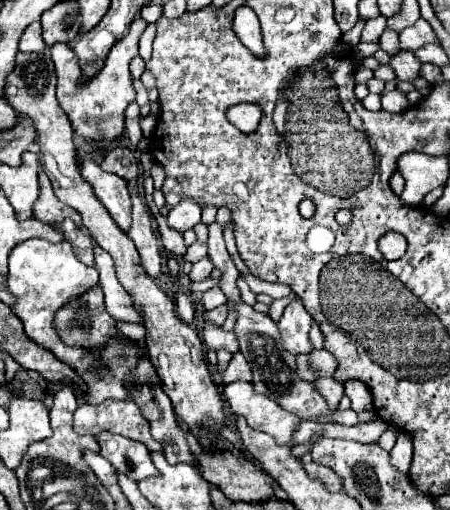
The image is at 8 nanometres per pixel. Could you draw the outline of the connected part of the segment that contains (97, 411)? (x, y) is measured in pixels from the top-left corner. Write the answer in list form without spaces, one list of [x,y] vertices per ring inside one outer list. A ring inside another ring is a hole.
[[[109,399],[101,405],[89,405],[85,401],[79,401],[73,427],[75,431],[79,431],[79,435],[99,435],[107,429],[111,433],[119,433],[133,441],[145,443],[149,451],[163,449],[163,445],[151,437],[149,423],[133,401]]]

